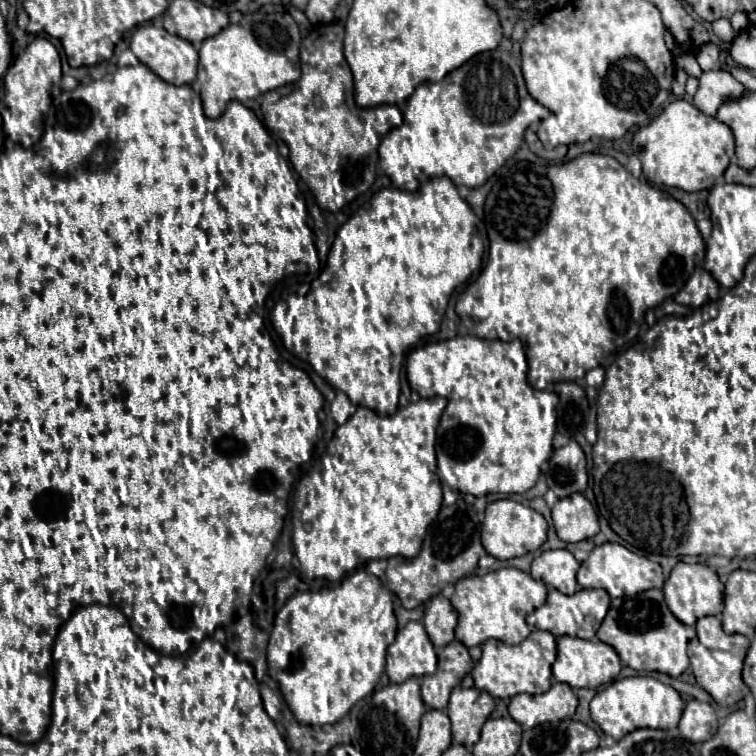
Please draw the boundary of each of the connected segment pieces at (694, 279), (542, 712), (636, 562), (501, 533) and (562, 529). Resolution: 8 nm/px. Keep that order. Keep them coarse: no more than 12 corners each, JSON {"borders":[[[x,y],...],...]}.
{"borders":[[[698,267],[674,299],[690,309],[718,301],[720,283]],[[566,683],[542,695],[510,699],[512,719],[524,727],[572,717],[578,697]],[[619,543],[580,565],[584,589],[610,597],[662,589],[662,567]],[[512,499],[486,507],[482,545],[500,561],[536,551],[548,523]],[[582,493],[558,499],[552,521],[566,543],[600,531]]]}

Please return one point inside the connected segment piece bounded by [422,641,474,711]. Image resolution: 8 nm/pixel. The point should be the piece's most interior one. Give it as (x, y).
(454, 662)

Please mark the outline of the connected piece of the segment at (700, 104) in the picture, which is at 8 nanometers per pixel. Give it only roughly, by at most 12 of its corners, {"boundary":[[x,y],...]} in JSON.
{"boundary":[[706,71],[698,79],[694,105],[716,115],[726,99],[744,93],[728,71]]}

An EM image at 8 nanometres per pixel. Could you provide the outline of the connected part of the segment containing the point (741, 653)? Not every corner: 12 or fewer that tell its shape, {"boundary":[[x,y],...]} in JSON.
{"boundary":[[702,617],[687,648],[698,685],[718,705],[750,693],[742,663],[750,641]]}

